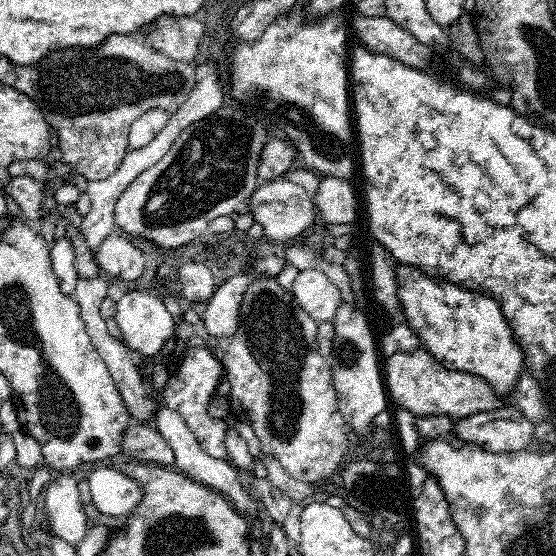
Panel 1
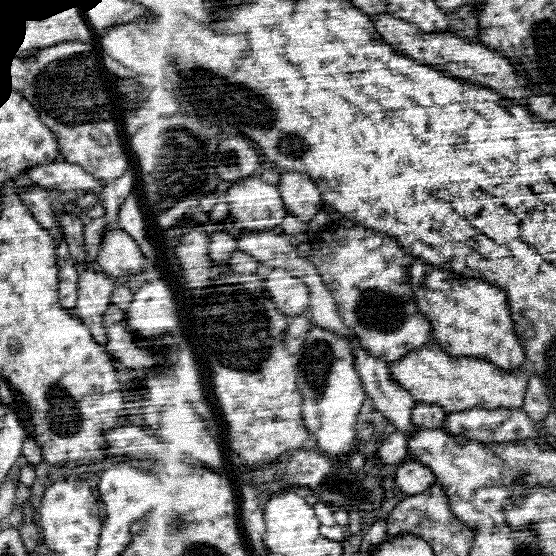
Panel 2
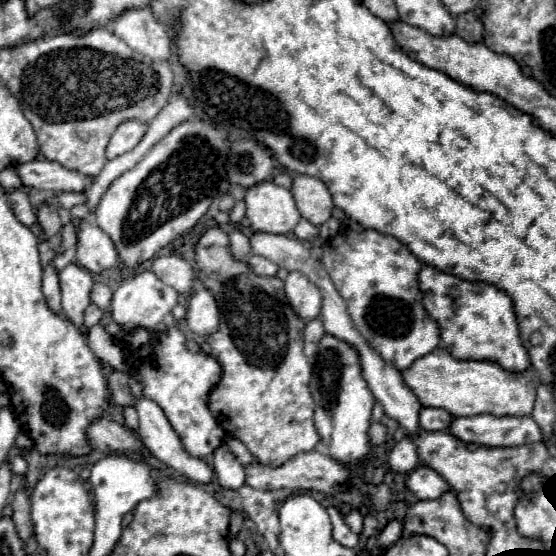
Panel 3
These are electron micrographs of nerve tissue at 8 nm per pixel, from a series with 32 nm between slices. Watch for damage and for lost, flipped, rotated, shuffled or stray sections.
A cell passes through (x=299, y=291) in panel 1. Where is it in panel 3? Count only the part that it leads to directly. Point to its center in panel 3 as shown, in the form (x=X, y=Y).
(x=305, y=298)

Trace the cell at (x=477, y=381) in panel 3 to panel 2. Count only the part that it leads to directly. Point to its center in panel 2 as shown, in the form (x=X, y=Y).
(x=430, y=375)

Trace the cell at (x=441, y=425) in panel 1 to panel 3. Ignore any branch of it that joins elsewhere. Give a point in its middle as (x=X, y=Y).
(x=434, y=420)

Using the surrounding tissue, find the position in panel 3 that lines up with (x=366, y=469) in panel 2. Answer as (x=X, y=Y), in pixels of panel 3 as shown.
(x=378, y=474)

